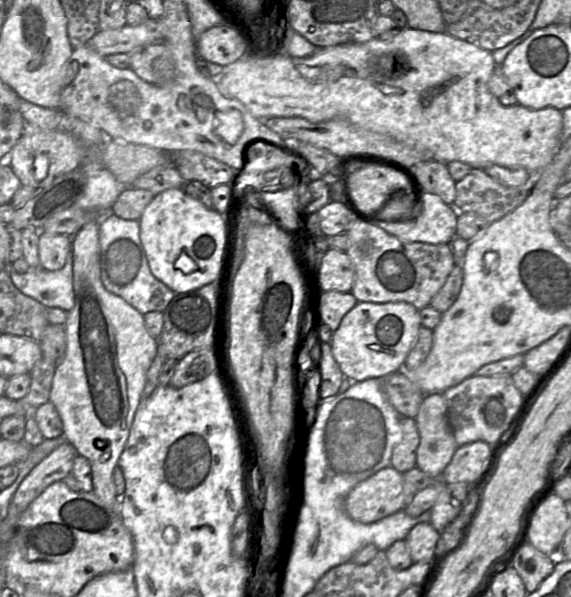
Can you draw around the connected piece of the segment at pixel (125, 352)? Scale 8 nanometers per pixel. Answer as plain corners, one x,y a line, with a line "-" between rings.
90,221
86,223
73,236
72,264
74,306
68,311
67,320
63,325
66,336
66,351
62,359
56,365
50,390
49,402
55,406
61,417
63,423
63,437
65,440
73,445
77,455
86,457
91,464
93,493
104,503
107,508
117,509
118,511
118,498
115,494
115,487
113,483
113,470
118,464
118,459
129,436
129,430
133,423
135,412
141,403
141,394
145,385
146,373
157,352
157,339
153,338
147,332
143,315
119,296
108,292
101,282
99,265
99,222

